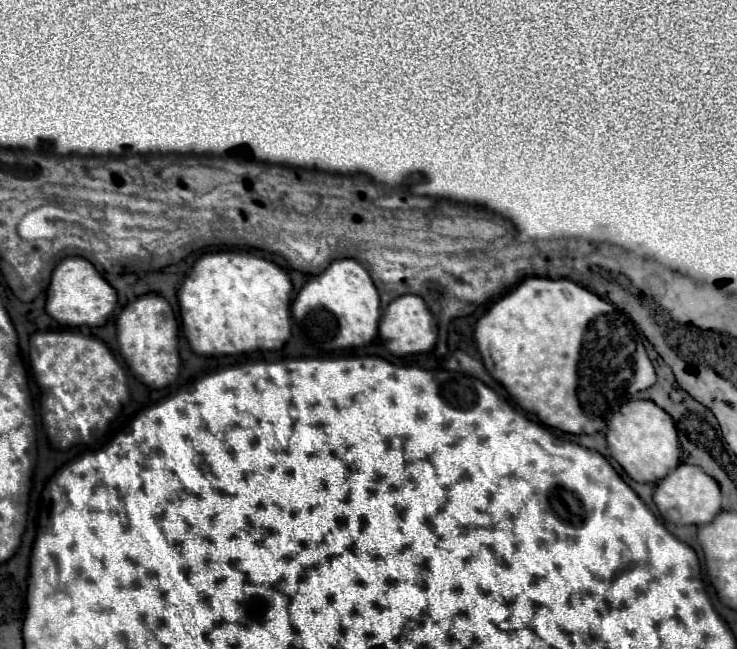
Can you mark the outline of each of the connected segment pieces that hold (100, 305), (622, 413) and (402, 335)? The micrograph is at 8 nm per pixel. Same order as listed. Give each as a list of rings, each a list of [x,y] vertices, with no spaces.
[[[65,257],[53,271],[51,285],[47,289],[47,313],[65,327],[99,327],[105,325],[107,317],[115,309],[117,293],[115,289],[99,275],[99,271],[83,257]]]
[[[629,401],[607,421],[607,447],[611,457],[637,483],[657,483],[679,465],[679,441],[673,419],[653,401]]]
[[[401,295],[399,299],[391,301],[379,321],[379,337],[383,345],[397,357],[425,353],[435,347],[435,333],[433,333],[433,317],[425,307],[425,301],[419,295]]]

